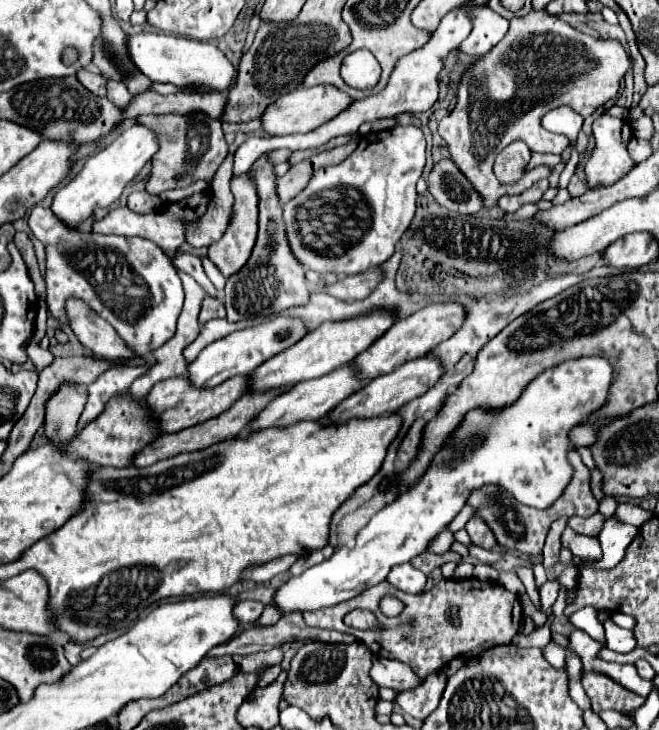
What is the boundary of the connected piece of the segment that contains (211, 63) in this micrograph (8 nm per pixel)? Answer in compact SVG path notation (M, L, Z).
M139 33L129 35L129 55L131 61L155 83L173 83L173 85L205 85L213 91L227 91L233 81L237 69L223 55L223 51L207 41L195 41L179 35L165 33Z

